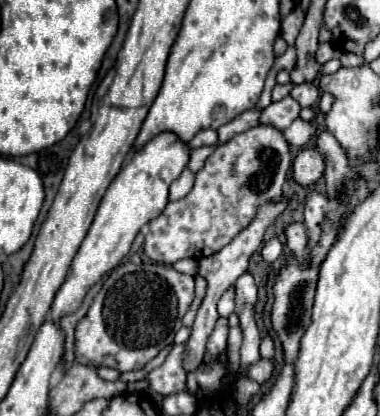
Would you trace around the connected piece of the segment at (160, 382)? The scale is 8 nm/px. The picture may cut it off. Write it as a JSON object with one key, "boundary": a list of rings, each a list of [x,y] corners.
{"boundary":[[[186,343],[174,345],[164,365],[148,373],[150,393],[178,393],[186,389],[186,371],[182,367]]]}

